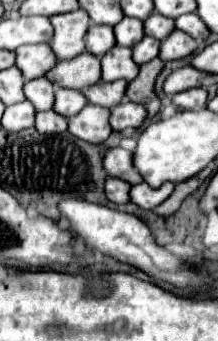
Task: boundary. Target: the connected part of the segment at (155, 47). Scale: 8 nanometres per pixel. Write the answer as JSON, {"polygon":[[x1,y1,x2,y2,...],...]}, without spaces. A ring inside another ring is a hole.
{"polygon":[[145,36,137,46,133,46,133,60,141,66,159,56,159,40]]}

